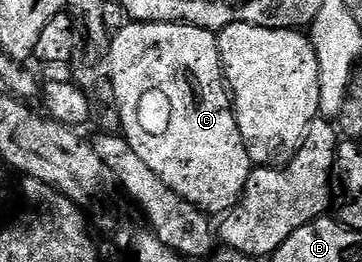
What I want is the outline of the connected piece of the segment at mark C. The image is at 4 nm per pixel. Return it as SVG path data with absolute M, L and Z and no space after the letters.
M139 21L124 25L121 30L112 34L109 43L109 81L111 86L113 85L113 97L117 100L115 112L119 118L120 132L135 151L135 155L139 155L139 159L143 159L143 163L147 163L147 167L151 167L151 171L155 171L155 175L159 175L159 179L163 179L163 183L171 187L171 191L183 195L187 203L191 203L206 215L214 215L213 213L224 215L235 208L237 201L245 194L247 179L253 174L255 168L253 161L249 158L249 148L243 143L243 135L239 135L239 127L233 114L233 99L229 86L225 83L225 72L221 69L217 39L218 34L212 29L178 25L172 21Z

